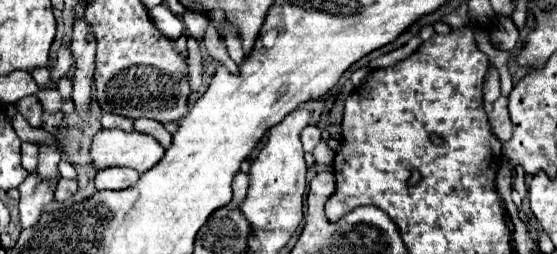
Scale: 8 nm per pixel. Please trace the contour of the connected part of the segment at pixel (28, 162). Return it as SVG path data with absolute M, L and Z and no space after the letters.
M22 142L21 145L21 164L29 173L33 173L37 168L39 155L38 144Z

